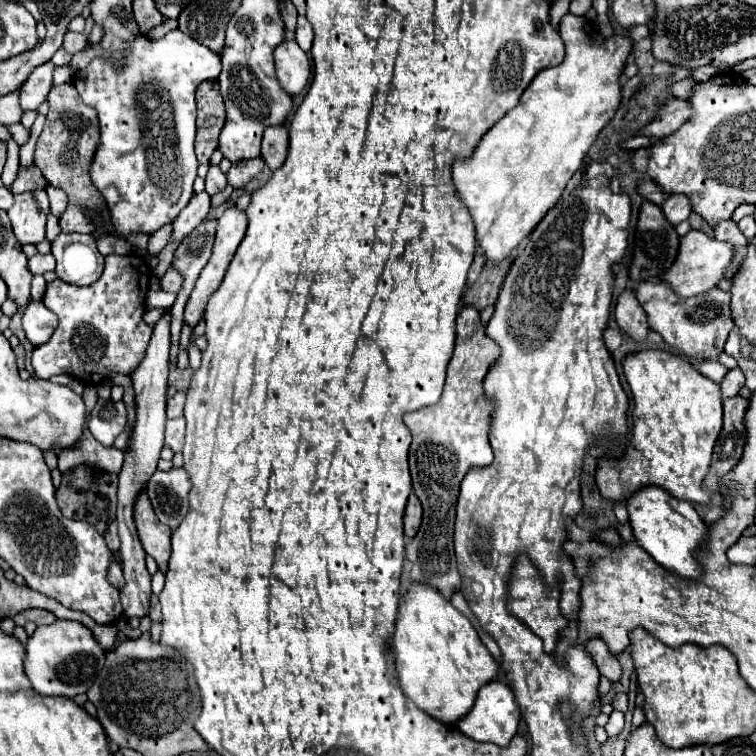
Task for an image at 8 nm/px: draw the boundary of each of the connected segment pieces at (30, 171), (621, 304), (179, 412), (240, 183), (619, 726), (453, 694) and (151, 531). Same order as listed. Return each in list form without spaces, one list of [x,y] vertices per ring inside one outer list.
[[[36,165],[32,167],[20,167],[18,175],[12,183],[12,191],[14,193],[24,193],[24,191],[38,191],[42,189],[42,185],[46,185],[46,179],[42,177],[42,173],[38,171]]]
[[[624,289],[616,301],[616,323],[622,331],[626,331],[632,339],[636,341],[644,341],[648,335],[648,323],[646,323],[646,315],[638,303],[638,299],[634,297],[634,293],[630,289]]]
[[[178,391],[172,399],[168,399],[168,417],[174,419],[174,417],[182,417],[184,415],[184,401],[186,401],[186,393],[184,391]]]
[[[260,157],[256,159],[250,159],[248,163],[236,163],[230,167],[228,171],[228,183],[234,187],[234,189],[244,189],[264,167],[264,161]]]
[[[612,711],[612,715],[610,715],[610,719],[608,719],[608,723],[606,723],[604,729],[606,729],[606,733],[608,733],[610,737],[620,735],[620,731],[624,729],[624,713]]]
[[[410,583],[406,587],[404,601],[398,607],[392,649],[396,661],[396,675],[406,697],[412,699],[422,711],[446,725],[458,723],[458,719],[462,719],[468,709],[472,709],[478,689],[498,675],[498,663],[494,661],[486,645],[480,641],[472,623],[460,611],[456,611],[450,601],[446,601],[436,589],[418,583]]]
[[[146,489],[140,491],[134,503],[134,523],[140,537],[140,543],[148,555],[152,555],[162,571],[168,567],[170,559],[170,535],[172,529],[162,525],[150,505]]]

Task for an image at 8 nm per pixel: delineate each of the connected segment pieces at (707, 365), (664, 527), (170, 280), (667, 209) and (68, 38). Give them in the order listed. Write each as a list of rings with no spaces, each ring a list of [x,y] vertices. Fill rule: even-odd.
[[[704,361],[704,363],[700,365],[700,373],[702,373],[704,377],[720,383],[722,377],[728,373],[728,369],[726,369],[724,365],[720,365],[718,361]]]
[[[642,487],[626,499],[630,527],[636,543],[648,551],[662,567],[682,579],[698,577],[702,567],[696,561],[696,549],[706,539],[706,525],[694,511],[690,501],[676,499],[662,487]]]
[[[168,269],[168,273],[160,279],[160,287],[162,287],[162,291],[178,293],[180,287],[182,287],[182,279],[180,279],[180,275],[176,275],[172,269]]]
[[[670,195],[670,197],[666,197],[666,201],[662,203],[660,209],[662,209],[664,217],[666,217],[674,227],[676,227],[678,223],[686,221],[688,215],[692,213],[686,195]]]
[[[89,16],[86,19],[82,33],[66,33],[66,35],[64,35],[64,49],[66,49],[70,55],[74,55],[74,53],[78,53],[78,51],[82,51],[82,49],[86,47],[88,36],[93,25],[93,19]]]

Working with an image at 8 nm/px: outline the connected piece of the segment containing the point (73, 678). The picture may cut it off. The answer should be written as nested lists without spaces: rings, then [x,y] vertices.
[[[54,621],[52,625],[42,625],[26,643],[24,669],[32,687],[40,695],[62,695],[74,697],[86,693],[94,683],[96,675],[104,667],[106,651],[94,639],[92,631],[78,621]]]

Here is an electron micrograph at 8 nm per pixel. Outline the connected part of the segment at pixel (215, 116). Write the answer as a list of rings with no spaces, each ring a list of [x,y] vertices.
[[[204,81],[196,89],[196,105],[198,105],[198,117],[196,117],[196,157],[198,163],[208,163],[210,155],[218,147],[218,135],[222,131],[226,111],[224,101],[218,91],[218,81]]]

